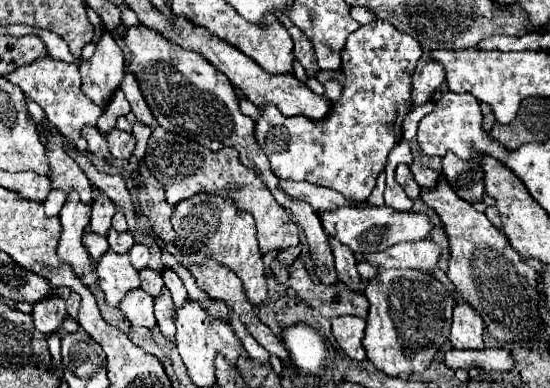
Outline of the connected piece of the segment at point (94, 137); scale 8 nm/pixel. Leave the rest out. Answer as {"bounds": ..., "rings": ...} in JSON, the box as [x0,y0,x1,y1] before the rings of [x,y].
{"bounds":[82,128,110,160],"rings":[[[84,128],[82,130],[82,136],[88,140],[88,152],[92,152],[94,156],[98,158],[104,158],[104,160],[110,160],[110,152],[108,152],[108,144],[106,144],[106,138],[94,128]]]}

